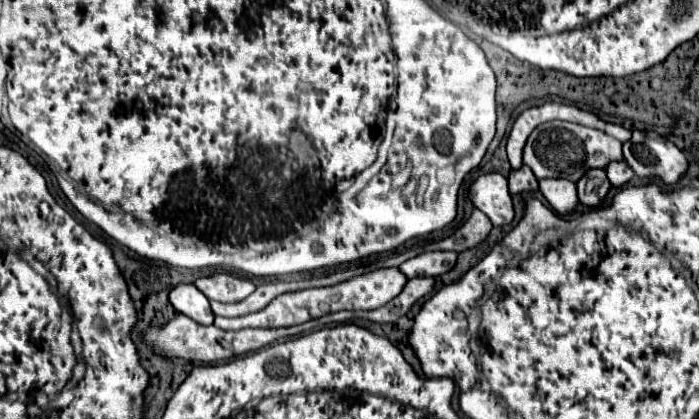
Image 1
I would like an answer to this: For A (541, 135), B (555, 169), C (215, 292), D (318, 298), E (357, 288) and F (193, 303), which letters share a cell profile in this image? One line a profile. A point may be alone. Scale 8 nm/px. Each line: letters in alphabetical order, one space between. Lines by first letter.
A B
C
D E
F

